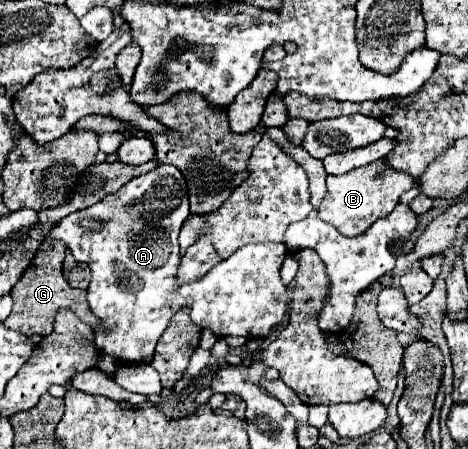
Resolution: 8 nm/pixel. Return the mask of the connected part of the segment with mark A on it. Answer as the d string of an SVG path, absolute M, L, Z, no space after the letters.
M159 165L155 171L139 175L123 185L117 193L103 201L67 215L53 225L45 237L43 247L51 247L55 241L63 241L77 261L85 261L91 269L91 283L87 289L87 301L91 311L101 321L101 331L95 331L95 347L99 353L110 355L119 361L149 363L157 345L157 339L165 331L171 315L183 307L190 309L192 321L211 329L217 337L269 337L277 329L287 313L289 287L281 279L281 265L287 255L285 245L257 243L245 245L229 259L221 261L205 277L189 283L177 283L175 273L181 263L181 251L177 243L179 229L189 215L189 193L181 171L173 165Z

